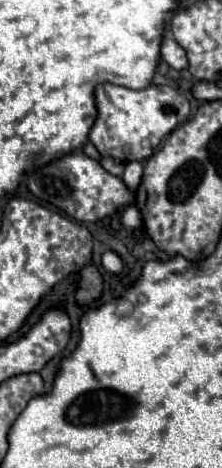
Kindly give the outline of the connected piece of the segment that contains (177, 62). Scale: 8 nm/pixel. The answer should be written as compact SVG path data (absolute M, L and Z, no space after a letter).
M166 36L162 42L162 60L172 66L174 70L186 70L188 68L188 58L184 48L180 48L180 44L176 44L176 40L172 40L172 36Z

